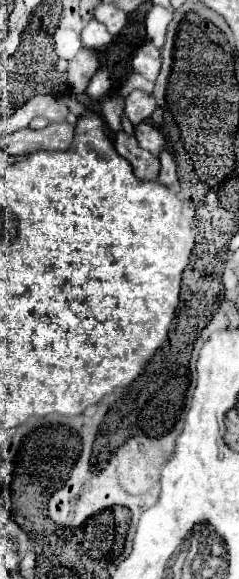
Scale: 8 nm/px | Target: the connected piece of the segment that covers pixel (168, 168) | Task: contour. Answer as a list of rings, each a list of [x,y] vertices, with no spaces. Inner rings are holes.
[[[169,152],[161,154],[159,156],[161,160],[161,174],[159,174],[159,184],[163,186],[171,186],[175,182],[179,182],[179,176],[177,176],[177,164],[173,160],[173,156]]]

